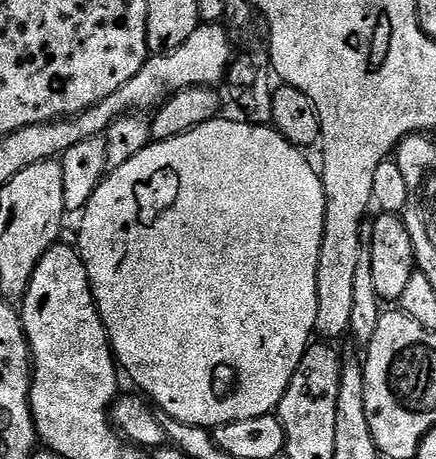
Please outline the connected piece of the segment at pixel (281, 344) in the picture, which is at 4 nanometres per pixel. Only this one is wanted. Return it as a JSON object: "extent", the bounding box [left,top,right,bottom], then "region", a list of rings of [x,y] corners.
{"extent":[75,117,325,429],"region":[[[218,117],[199,125],[197,128],[191,128],[190,131],[183,133],[181,136],[171,137],[170,140],[150,142],[149,146],[143,148],[125,165],[120,165],[114,171],[109,171],[95,189],[95,193],[89,199],[89,203],[80,216],[80,219],[82,218],[81,232],[77,235],[75,246],[81,252],[81,260],[87,269],[87,277],[93,290],[93,300],[97,302],[97,312],[101,315],[105,332],[109,334],[109,345],[113,349],[120,370],[124,374],[126,371],[137,382],[138,388],[136,387],[136,390],[138,392],[148,396],[160,410],[166,411],[175,421],[183,421],[187,425],[195,425],[196,427],[216,429],[235,421],[247,421],[251,417],[263,417],[276,412],[277,407],[281,404],[281,398],[285,395],[287,385],[299,365],[299,361],[303,361],[303,353],[309,348],[317,330],[317,266],[319,265],[319,253],[321,252],[323,229],[325,228],[325,186],[321,183],[318,168],[316,166],[312,167],[305,155],[308,154],[302,148],[293,143],[288,143],[272,126]]]}

